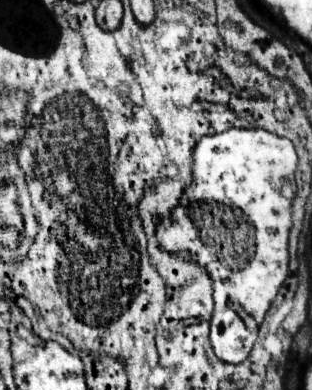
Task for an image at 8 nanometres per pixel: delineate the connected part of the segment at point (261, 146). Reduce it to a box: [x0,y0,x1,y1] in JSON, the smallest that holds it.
[156,129,296,363]

